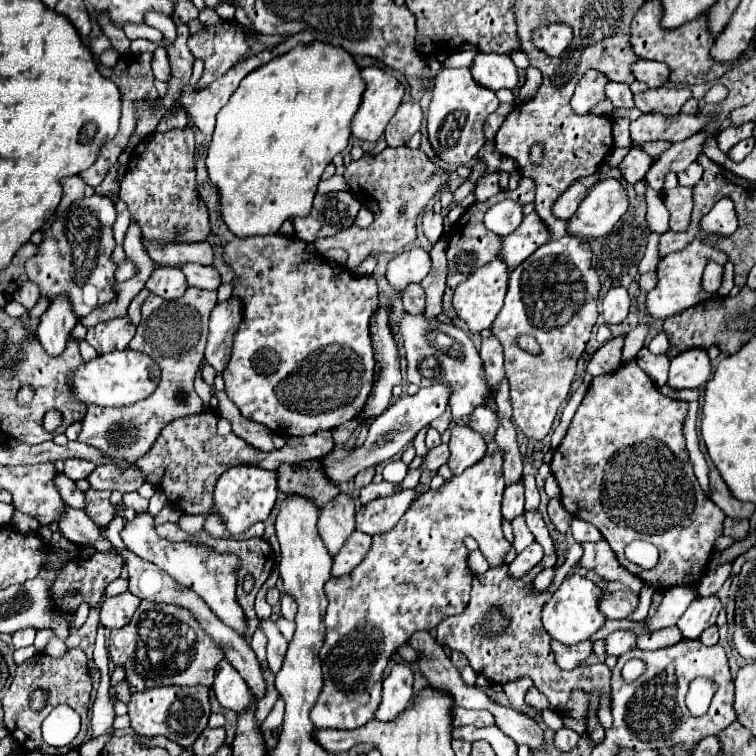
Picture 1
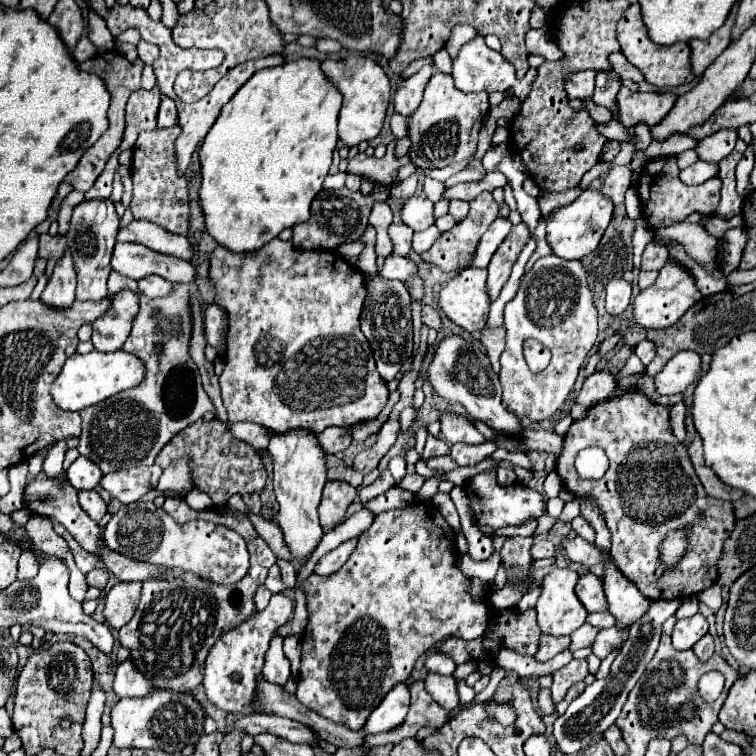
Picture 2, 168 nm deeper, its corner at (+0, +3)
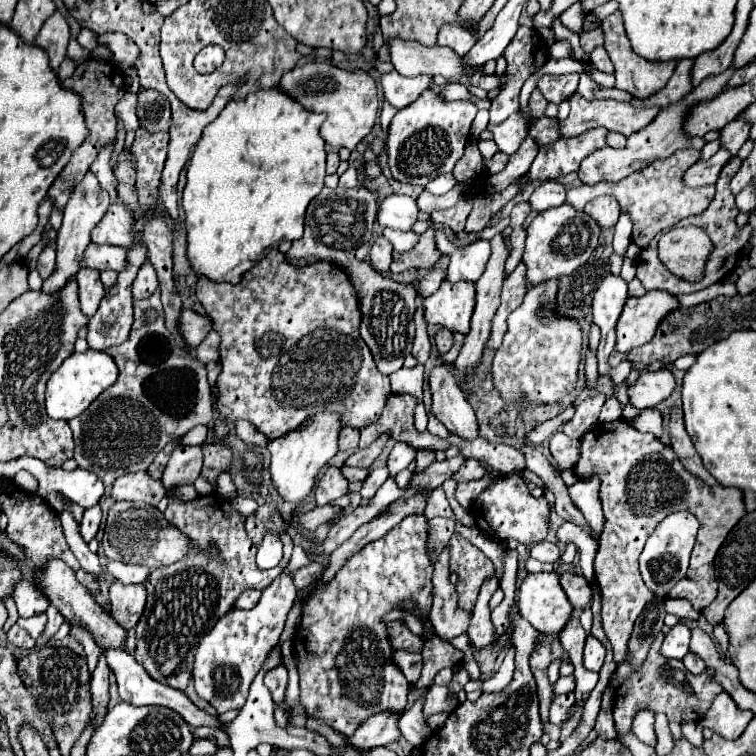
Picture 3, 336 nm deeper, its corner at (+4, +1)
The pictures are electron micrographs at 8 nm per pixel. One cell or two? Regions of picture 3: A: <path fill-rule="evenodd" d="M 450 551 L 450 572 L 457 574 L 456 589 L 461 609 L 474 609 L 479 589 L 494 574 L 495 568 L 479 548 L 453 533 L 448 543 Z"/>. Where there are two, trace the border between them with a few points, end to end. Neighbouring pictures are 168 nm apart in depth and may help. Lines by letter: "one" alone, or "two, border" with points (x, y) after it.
A: one

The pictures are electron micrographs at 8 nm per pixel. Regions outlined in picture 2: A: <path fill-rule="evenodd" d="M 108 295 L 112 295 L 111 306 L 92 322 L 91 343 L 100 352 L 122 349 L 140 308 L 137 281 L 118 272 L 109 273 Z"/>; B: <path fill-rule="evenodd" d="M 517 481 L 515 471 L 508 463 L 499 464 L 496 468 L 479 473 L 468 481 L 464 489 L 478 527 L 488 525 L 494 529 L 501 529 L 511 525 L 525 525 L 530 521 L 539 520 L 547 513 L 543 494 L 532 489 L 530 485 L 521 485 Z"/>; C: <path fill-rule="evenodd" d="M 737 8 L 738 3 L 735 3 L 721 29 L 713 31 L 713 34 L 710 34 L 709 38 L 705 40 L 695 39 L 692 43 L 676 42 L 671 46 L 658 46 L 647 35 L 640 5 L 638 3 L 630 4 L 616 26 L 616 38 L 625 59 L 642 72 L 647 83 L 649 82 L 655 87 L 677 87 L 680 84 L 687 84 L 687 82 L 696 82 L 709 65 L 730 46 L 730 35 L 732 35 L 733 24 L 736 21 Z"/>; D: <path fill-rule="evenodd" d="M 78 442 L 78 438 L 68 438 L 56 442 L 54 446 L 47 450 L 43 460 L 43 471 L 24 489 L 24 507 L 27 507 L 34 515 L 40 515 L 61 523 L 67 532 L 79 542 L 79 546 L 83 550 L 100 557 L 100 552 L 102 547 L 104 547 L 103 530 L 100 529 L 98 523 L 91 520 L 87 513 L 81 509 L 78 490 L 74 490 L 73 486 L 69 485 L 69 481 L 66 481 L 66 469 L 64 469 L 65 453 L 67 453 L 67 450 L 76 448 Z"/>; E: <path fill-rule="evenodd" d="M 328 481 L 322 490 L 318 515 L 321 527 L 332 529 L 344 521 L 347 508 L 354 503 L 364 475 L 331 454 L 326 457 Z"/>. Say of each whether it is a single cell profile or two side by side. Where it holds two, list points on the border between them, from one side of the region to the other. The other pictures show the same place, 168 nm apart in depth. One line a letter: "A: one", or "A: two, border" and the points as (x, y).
A: two, border (137, 293), (132, 289), (123, 288), (112, 295)
B: two, border (495, 468), (495, 480), (500, 485), (506, 486), (516, 482)
C: two, border (688, 43), (690, 69), (696, 79)
D: two, border (42, 473), (61, 484), (65, 480)
E: two, border (328, 479), (348, 481), (357, 489)

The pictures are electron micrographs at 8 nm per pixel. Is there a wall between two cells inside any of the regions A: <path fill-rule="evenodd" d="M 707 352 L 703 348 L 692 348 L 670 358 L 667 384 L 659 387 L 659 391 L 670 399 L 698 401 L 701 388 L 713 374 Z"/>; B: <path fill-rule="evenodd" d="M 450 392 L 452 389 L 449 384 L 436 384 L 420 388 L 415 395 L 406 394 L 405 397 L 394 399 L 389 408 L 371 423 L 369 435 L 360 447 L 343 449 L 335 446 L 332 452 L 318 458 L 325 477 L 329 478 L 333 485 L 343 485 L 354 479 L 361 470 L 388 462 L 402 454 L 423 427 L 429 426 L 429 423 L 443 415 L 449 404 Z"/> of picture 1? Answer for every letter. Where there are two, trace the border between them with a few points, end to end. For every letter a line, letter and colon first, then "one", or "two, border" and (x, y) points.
A: two, border (666, 384), (675, 388), (698, 387), (700, 389)
B: one

